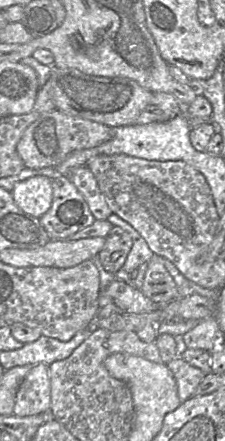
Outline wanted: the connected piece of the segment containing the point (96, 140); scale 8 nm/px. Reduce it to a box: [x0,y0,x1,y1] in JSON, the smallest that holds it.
[16,110,112,168]

